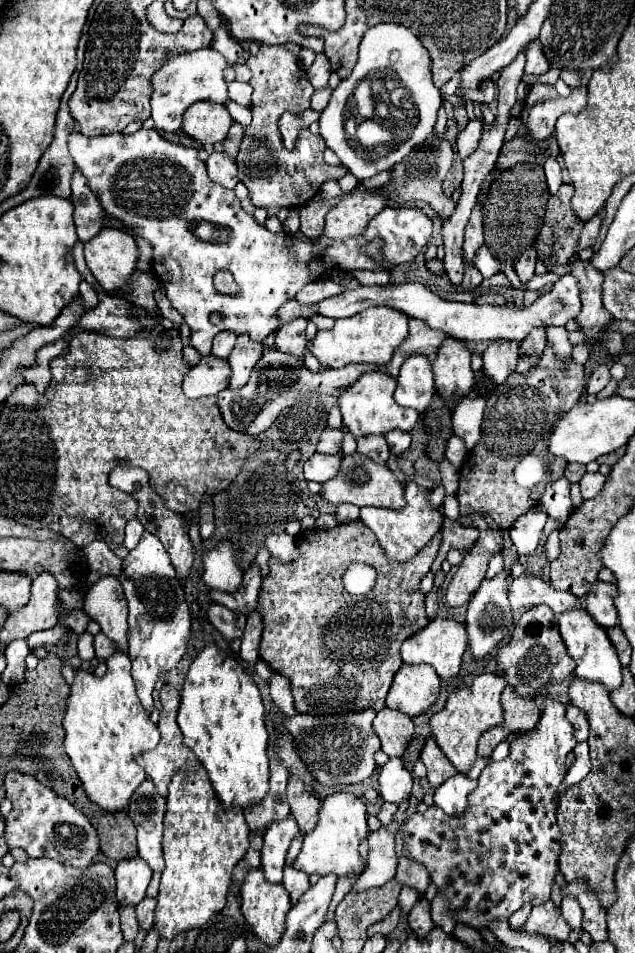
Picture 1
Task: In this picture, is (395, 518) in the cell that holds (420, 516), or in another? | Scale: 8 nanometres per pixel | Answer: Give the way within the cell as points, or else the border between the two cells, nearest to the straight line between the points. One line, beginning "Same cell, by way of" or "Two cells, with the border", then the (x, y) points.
Same cell, by way of (407, 521)

